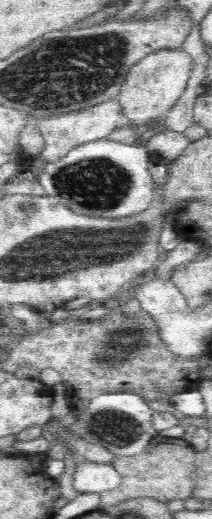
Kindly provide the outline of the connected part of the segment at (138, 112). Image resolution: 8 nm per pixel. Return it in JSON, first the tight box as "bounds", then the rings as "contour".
{"bounds":[118,48,192,132],"contour":[[[161,48],[142,57],[138,64],[129,70],[120,89],[118,102],[122,106],[124,122],[140,132],[146,132],[148,124],[161,120],[176,102],[183,96],[184,89],[190,78],[192,57],[182,49]]]}

